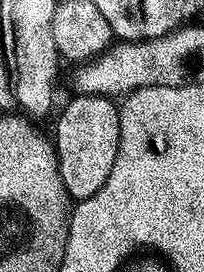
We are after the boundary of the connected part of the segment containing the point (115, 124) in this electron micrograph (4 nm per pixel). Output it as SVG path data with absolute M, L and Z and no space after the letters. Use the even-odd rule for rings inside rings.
M78 96L68 103L67 113L60 115L53 136L61 183L65 183L65 191L72 202L89 199L89 195L97 195L97 191L105 187L105 179L109 179L109 171L113 171L117 159L121 135L119 105L112 98Z

